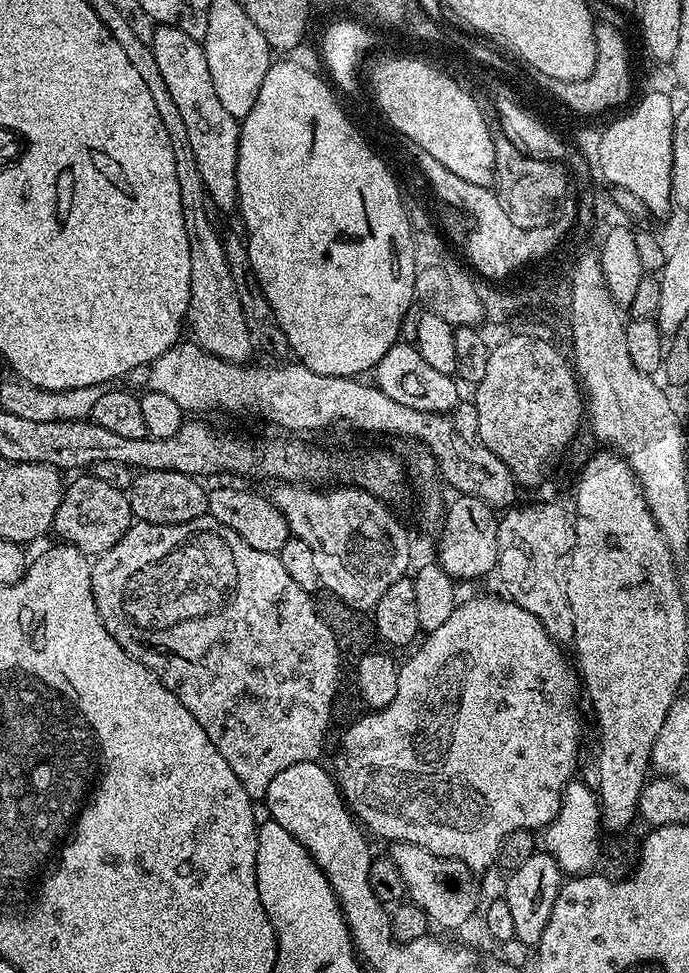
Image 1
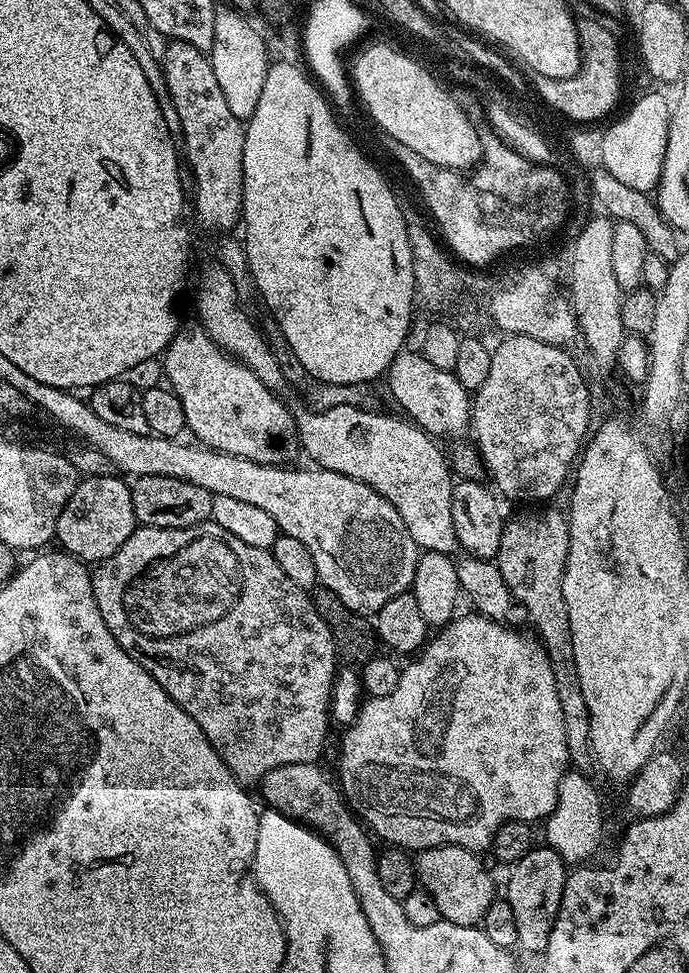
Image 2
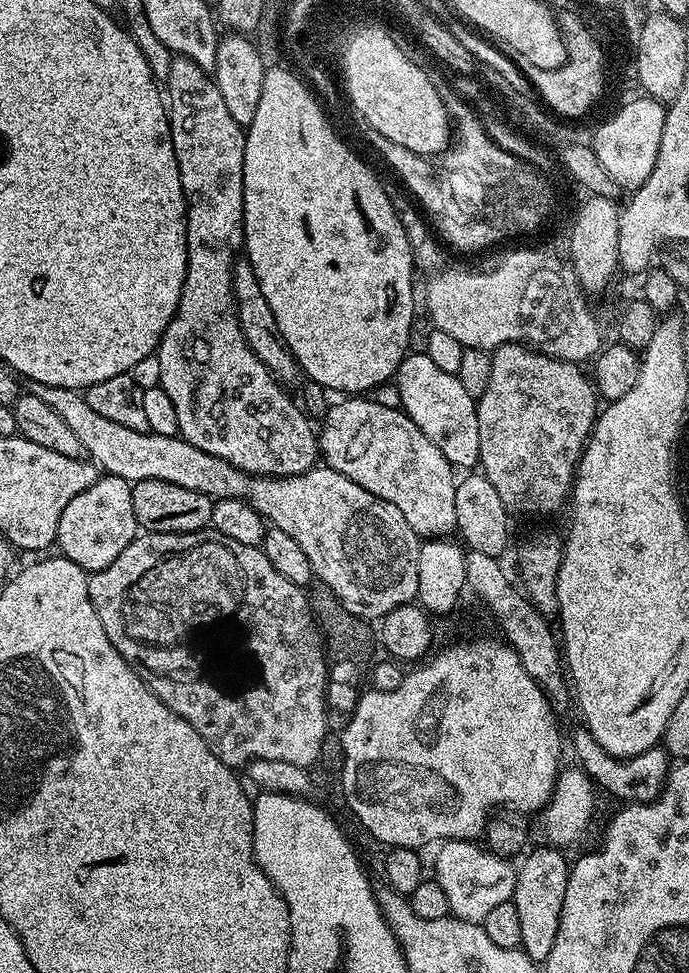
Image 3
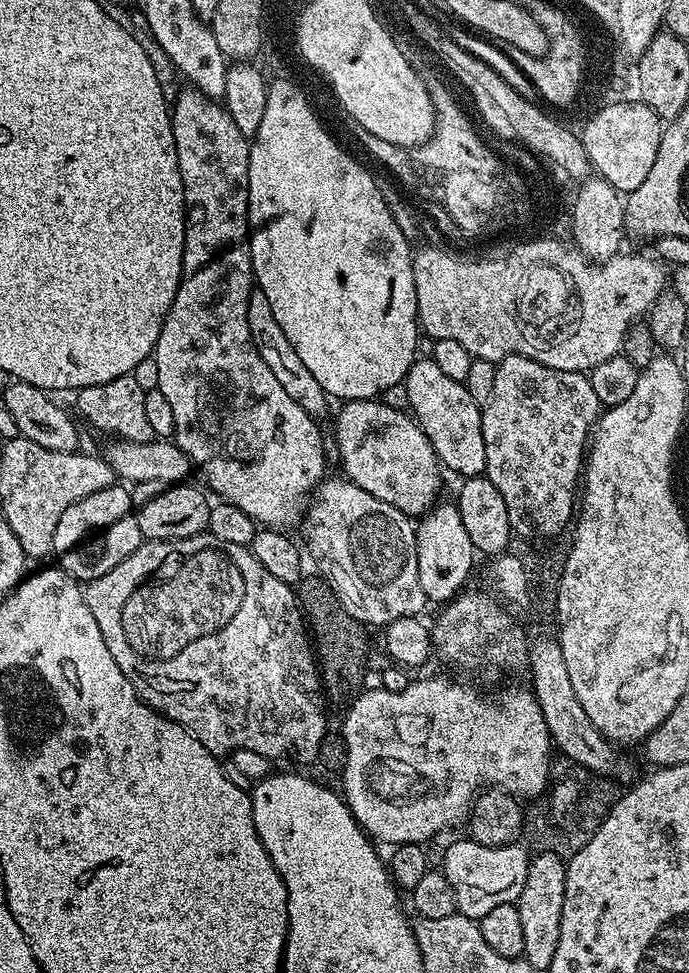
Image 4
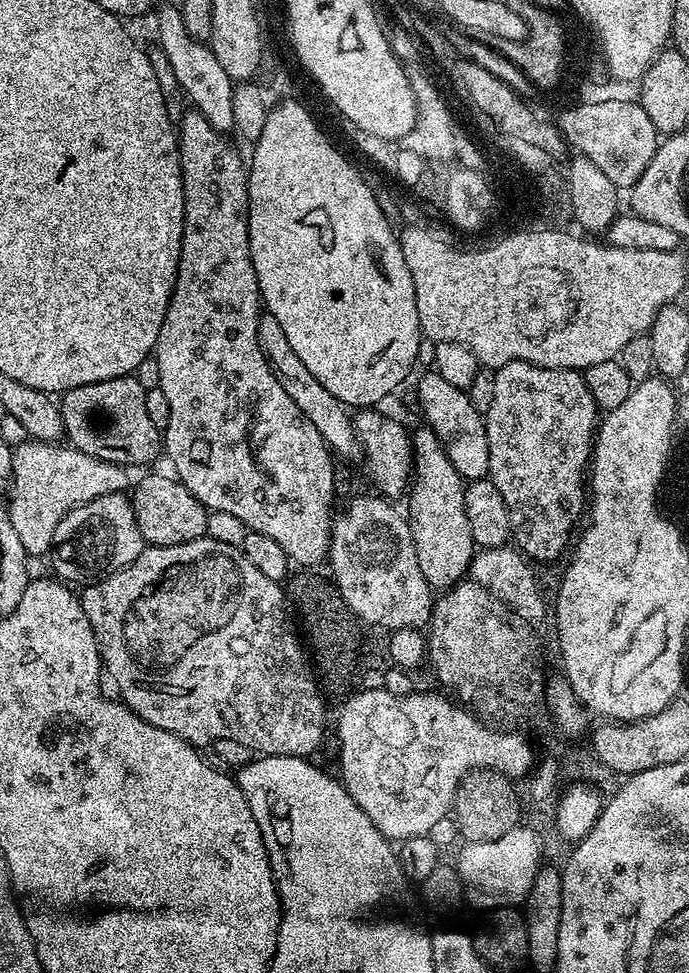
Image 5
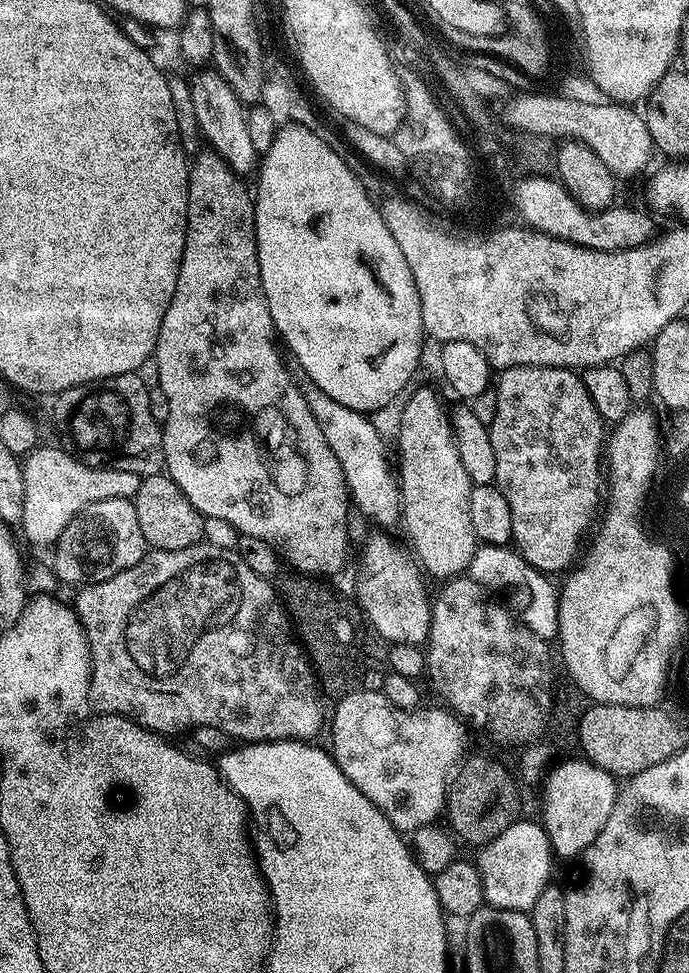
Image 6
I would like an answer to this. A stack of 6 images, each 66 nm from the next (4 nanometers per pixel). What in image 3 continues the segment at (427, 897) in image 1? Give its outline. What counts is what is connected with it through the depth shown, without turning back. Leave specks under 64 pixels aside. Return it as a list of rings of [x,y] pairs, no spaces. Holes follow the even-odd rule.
[[[446,840],[436,850],[434,879],[446,893],[446,902],[450,902],[450,913],[457,920],[480,924],[486,914],[494,910],[494,906],[512,899],[516,889],[517,869],[503,856],[495,856],[487,847],[470,840]]]

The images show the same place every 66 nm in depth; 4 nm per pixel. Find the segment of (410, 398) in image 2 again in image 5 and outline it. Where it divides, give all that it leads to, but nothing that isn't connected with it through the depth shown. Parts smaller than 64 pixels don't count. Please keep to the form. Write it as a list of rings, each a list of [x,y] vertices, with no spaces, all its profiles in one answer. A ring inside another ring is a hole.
[[[428,370],[418,381],[418,407],[424,411],[425,418],[429,420],[425,421],[442,442],[450,462],[454,462],[454,470],[458,470],[465,481],[485,479],[490,466],[490,446],[486,442],[484,417],[478,410],[474,410],[474,402],[470,402],[467,391],[446,382],[446,378],[434,370]]]

